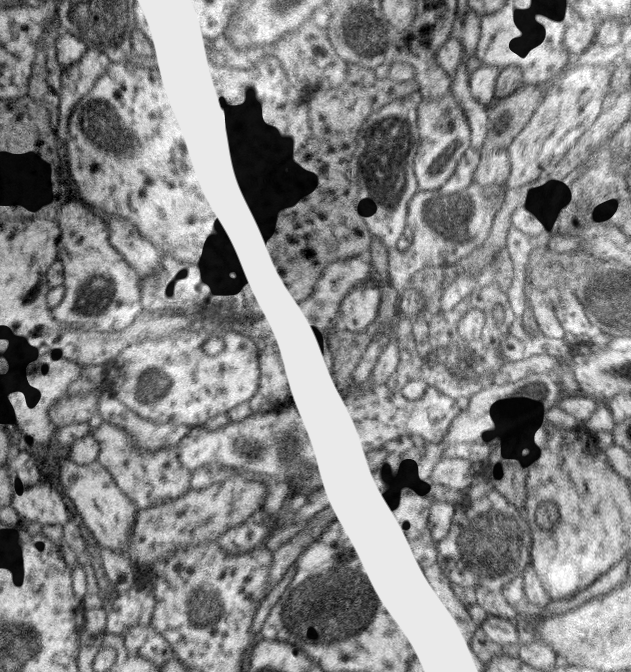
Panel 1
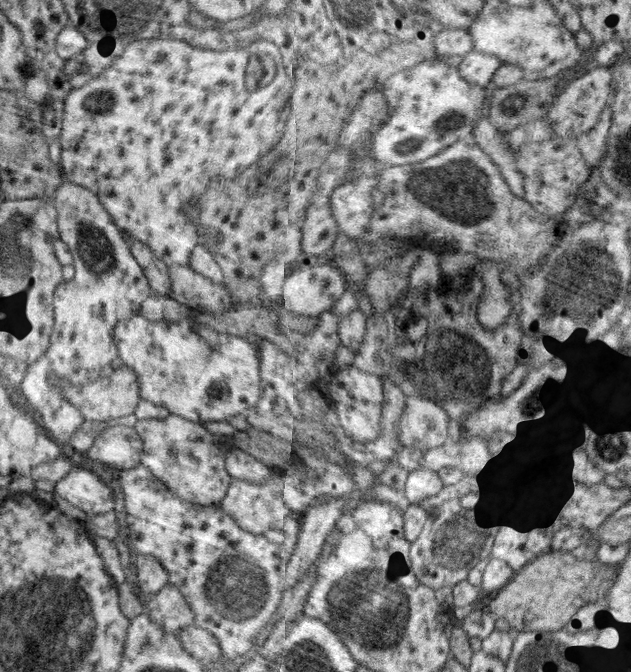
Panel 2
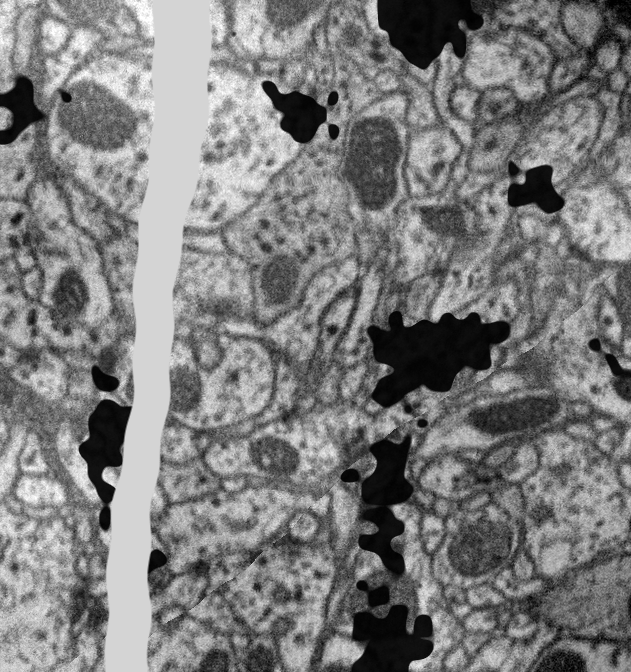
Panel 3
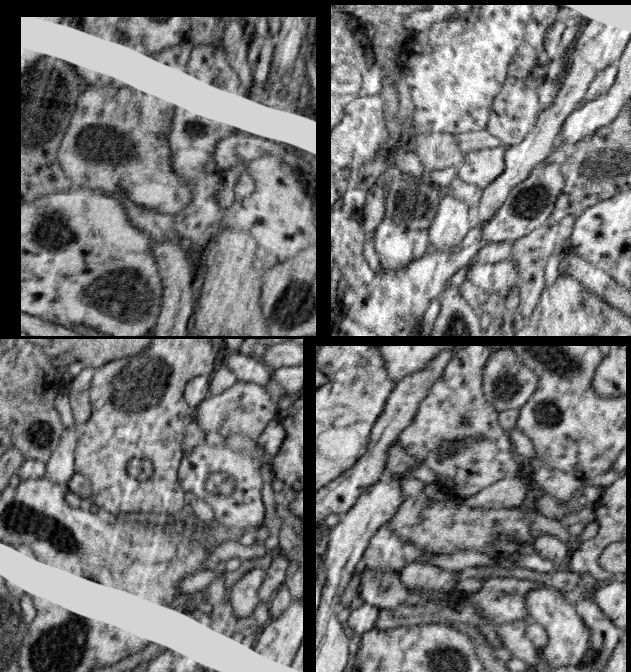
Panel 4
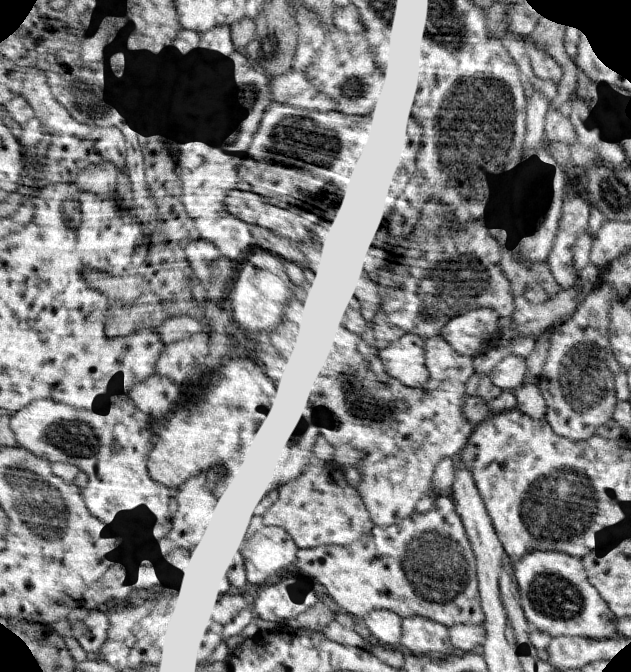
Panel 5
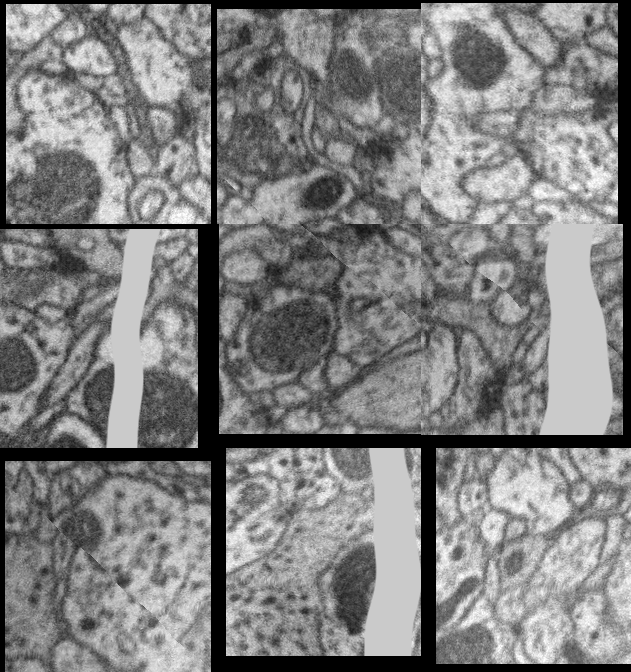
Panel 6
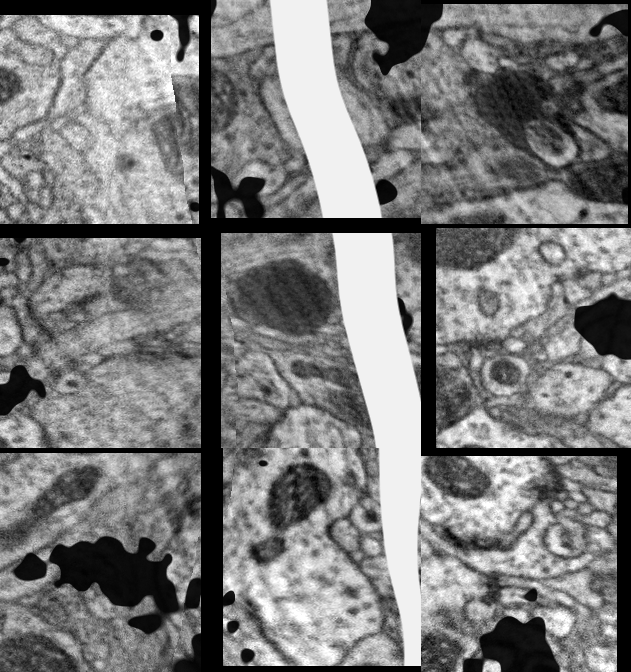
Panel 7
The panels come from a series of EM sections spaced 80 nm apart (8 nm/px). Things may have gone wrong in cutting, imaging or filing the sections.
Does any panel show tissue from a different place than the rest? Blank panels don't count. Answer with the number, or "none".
7

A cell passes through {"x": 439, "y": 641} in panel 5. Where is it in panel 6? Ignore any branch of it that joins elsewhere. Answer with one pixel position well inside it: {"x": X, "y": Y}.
{"x": 177, "y": 160}

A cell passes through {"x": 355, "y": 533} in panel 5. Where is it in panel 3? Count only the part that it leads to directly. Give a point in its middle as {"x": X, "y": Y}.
{"x": 184, "y": 483}

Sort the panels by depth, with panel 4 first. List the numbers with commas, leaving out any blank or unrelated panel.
4, 3, 1, 6, 2, 5

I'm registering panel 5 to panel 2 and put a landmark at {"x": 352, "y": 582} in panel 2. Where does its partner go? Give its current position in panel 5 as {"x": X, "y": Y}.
{"x": 527, "y": 500}

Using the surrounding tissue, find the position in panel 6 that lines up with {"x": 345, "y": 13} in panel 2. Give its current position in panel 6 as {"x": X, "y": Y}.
{"x": 350, "y": 465}

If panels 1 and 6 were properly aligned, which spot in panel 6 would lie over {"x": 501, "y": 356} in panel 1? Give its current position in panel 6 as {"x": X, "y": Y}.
{"x": 291, "y": 139}

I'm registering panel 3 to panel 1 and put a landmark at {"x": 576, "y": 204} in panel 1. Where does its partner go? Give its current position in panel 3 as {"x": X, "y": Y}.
{"x": 591, "y": 212}

